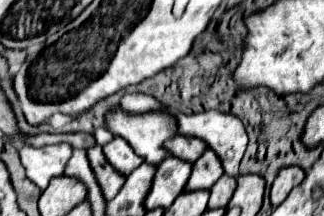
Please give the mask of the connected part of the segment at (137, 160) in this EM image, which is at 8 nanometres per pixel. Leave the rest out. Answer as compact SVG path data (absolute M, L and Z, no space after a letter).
M114 137L102 149L104 149L106 161L122 175L130 175L138 165L144 163L144 159L140 155L136 155L134 149L128 145L128 141L122 137Z

